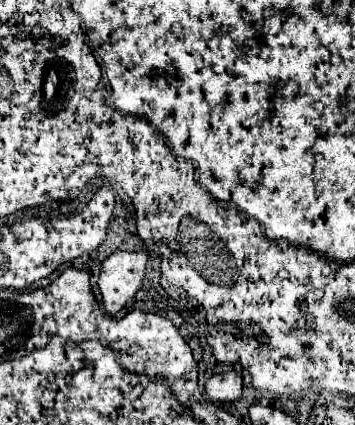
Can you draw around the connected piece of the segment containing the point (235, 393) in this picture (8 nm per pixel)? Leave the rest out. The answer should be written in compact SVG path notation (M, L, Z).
M236 370L212 374L212 378L206 382L204 388L212 402L232 402L242 394L242 376Z

